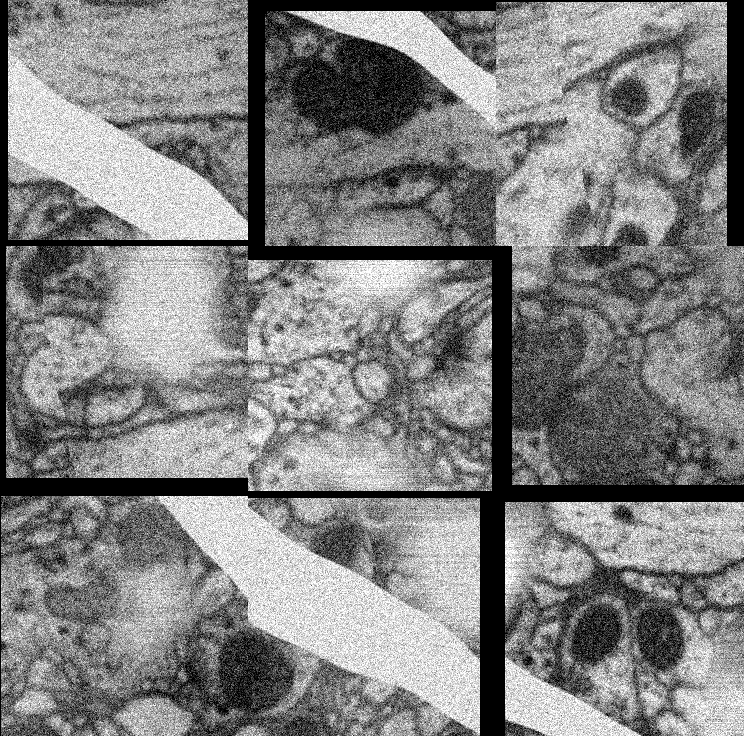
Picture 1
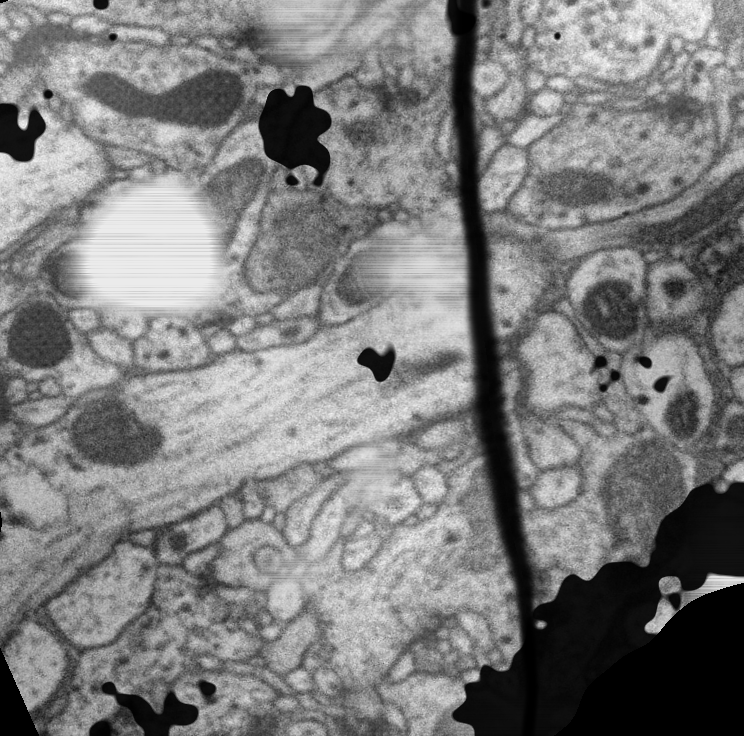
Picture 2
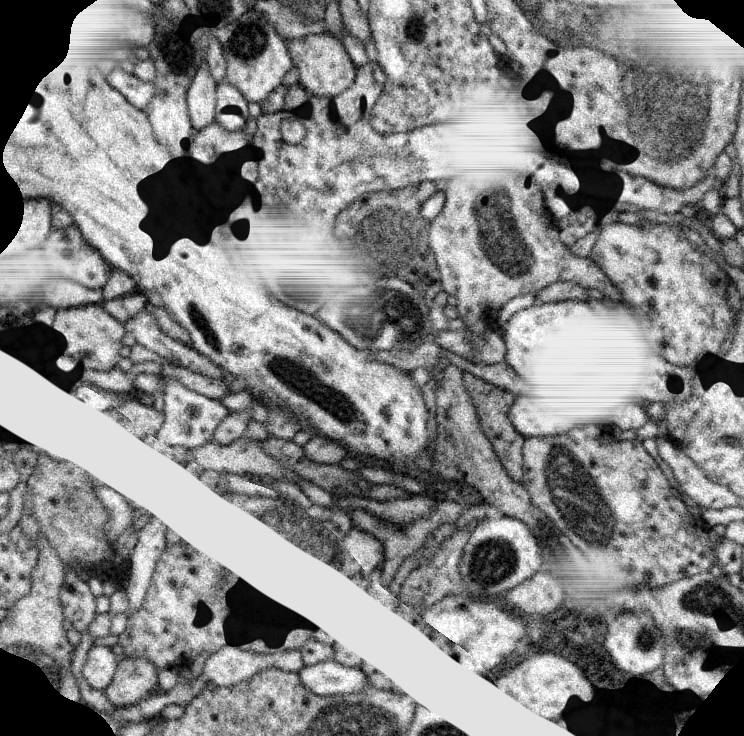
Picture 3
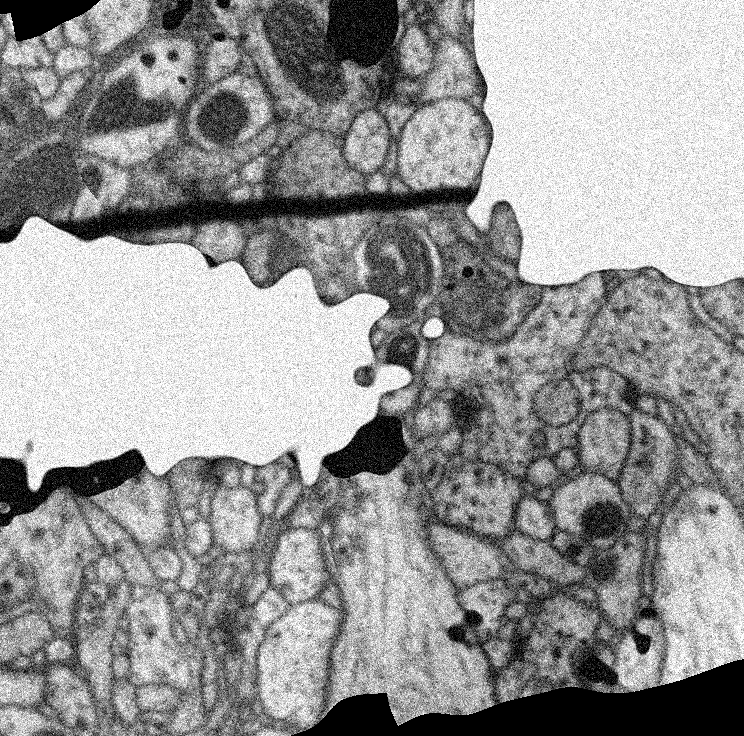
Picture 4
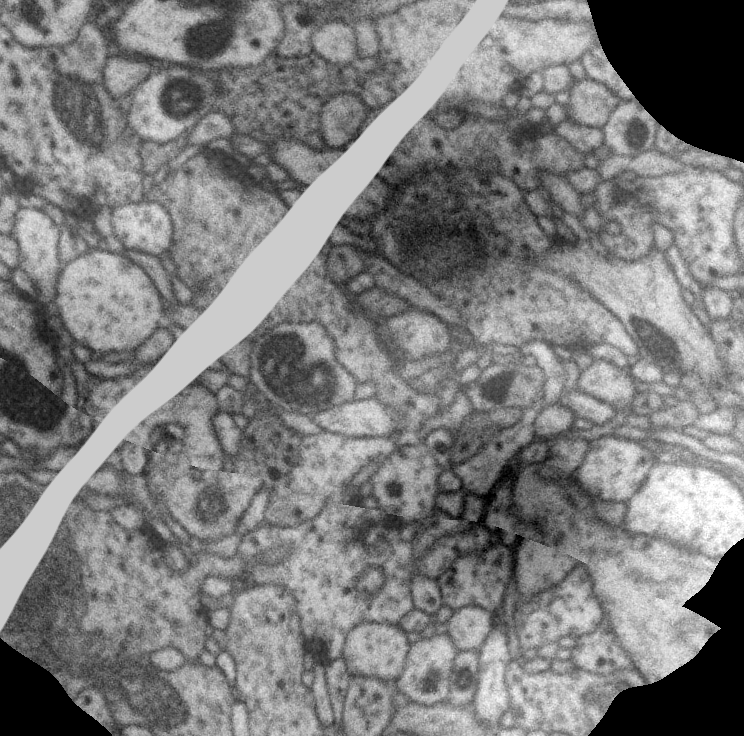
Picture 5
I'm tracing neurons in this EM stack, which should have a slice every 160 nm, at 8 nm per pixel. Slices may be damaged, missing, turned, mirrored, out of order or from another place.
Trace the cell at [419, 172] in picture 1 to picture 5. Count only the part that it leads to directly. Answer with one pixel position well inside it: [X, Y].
[613, 468]

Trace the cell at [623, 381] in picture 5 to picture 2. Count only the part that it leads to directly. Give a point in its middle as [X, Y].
[236, 566]

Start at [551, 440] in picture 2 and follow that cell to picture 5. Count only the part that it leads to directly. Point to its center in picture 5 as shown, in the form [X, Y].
[343, 115]

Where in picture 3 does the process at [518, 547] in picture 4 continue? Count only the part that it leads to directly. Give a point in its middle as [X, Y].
[202, 99]

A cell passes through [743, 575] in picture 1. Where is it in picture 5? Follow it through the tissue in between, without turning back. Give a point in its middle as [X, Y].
[367, 648]

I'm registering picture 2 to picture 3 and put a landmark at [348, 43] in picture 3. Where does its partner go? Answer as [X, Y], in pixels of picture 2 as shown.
[110, 174]

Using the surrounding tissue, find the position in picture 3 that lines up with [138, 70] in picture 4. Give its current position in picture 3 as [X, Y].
[507, 646]

